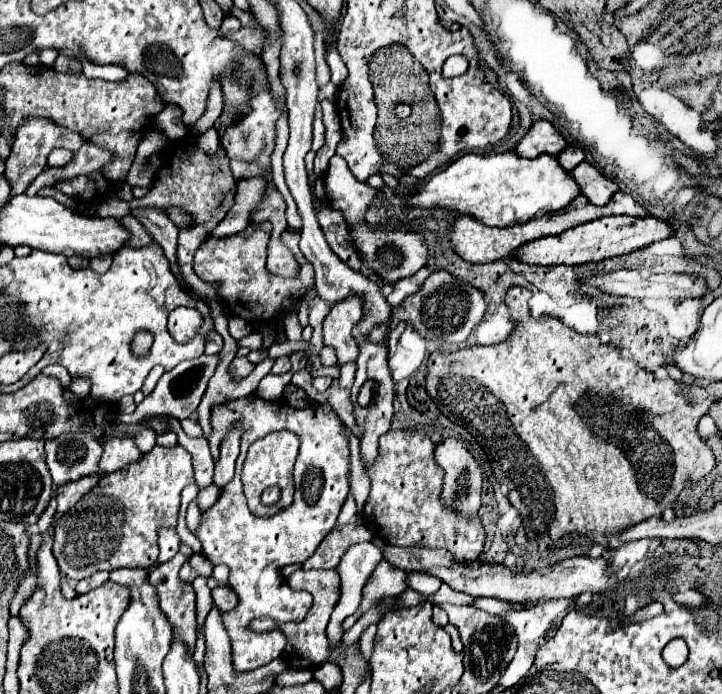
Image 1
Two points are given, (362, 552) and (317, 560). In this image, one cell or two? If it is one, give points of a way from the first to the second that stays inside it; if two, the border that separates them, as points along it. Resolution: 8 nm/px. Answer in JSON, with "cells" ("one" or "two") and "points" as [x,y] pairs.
{"cells":"two","points":[[337,570],[341,559],[348,554],[348,550],[352,546],[360,542],[372,540]]}

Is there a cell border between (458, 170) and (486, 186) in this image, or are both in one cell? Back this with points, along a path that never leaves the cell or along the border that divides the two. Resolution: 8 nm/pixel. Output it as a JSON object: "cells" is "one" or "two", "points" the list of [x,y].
{"cells":"one","points":[[478,166]]}

